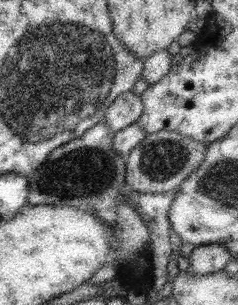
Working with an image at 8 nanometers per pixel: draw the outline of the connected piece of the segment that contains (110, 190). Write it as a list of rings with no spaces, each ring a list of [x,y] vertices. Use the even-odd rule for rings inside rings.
[[[104,122],[96,124],[79,138],[63,144],[54,149],[46,158],[46,161],[29,176],[28,198],[30,205],[60,205],[76,206],[80,210],[104,210],[118,204],[118,194],[122,186],[127,186],[125,179],[126,160],[125,157],[118,154],[113,148],[113,138],[115,132],[104,126]]]

